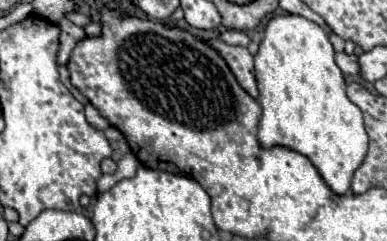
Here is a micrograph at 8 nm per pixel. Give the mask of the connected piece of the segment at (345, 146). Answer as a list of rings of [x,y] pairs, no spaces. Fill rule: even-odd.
[[[274,16],[264,30],[254,66],[262,106],[260,146],[284,146],[306,156],[334,194],[348,194],[350,180],[366,156],[368,134],[360,108],[346,96],[346,82],[334,62],[328,34],[302,16]]]

